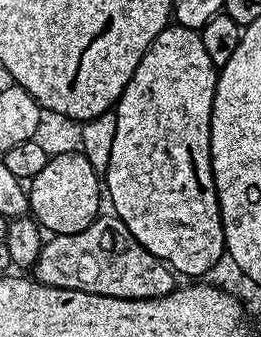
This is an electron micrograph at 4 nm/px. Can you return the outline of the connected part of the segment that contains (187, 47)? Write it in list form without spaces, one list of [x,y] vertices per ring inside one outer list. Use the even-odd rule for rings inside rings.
[[[176,23],[170,24],[151,43],[149,50],[143,55],[139,67],[135,67],[135,75],[127,83],[123,95],[115,106],[117,122],[115,123],[115,140],[111,143],[111,155],[103,174],[103,189],[107,194],[107,201],[113,204],[112,212],[155,255],[160,261],[165,262],[174,274],[185,276],[185,279],[201,279],[205,273],[215,265],[215,261],[226,254],[225,236],[223,235],[223,223],[221,222],[221,208],[217,202],[217,188],[213,178],[211,167],[211,111],[215,99],[215,87],[217,86],[218,66],[211,63],[207,50],[203,48],[203,39],[196,29],[188,29]]]

